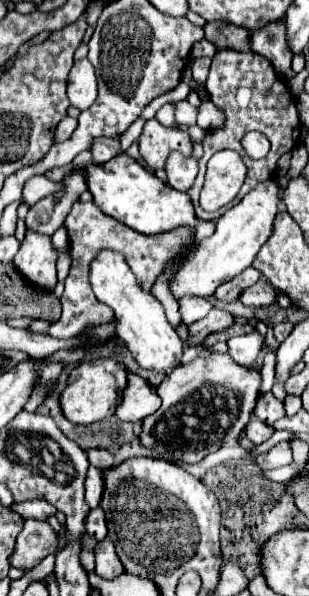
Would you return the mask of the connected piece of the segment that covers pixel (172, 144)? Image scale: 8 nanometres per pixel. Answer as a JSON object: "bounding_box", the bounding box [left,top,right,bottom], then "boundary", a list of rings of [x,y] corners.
{"bounding_box":[139,119,191,169],"boundary":[[[157,119],[145,121],[143,133],[139,137],[139,153],[151,169],[163,169],[169,151],[181,151],[191,155],[191,139],[185,129],[165,127]]]}

